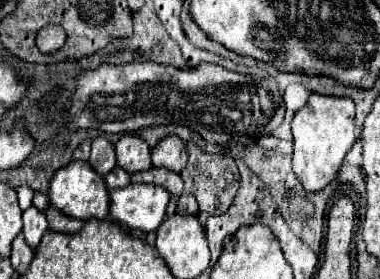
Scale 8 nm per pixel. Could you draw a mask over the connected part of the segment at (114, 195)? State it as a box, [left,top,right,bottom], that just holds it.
[109,183,169,233]

